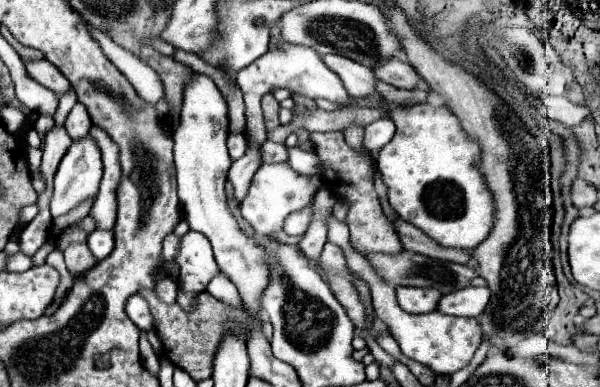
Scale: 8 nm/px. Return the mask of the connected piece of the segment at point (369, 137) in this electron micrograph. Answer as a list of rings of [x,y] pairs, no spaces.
[[[382,119],[366,126],[364,132],[364,148],[368,152],[380,150],[384,144],[388,144],[394,136],[396,127],[391,119]]]

